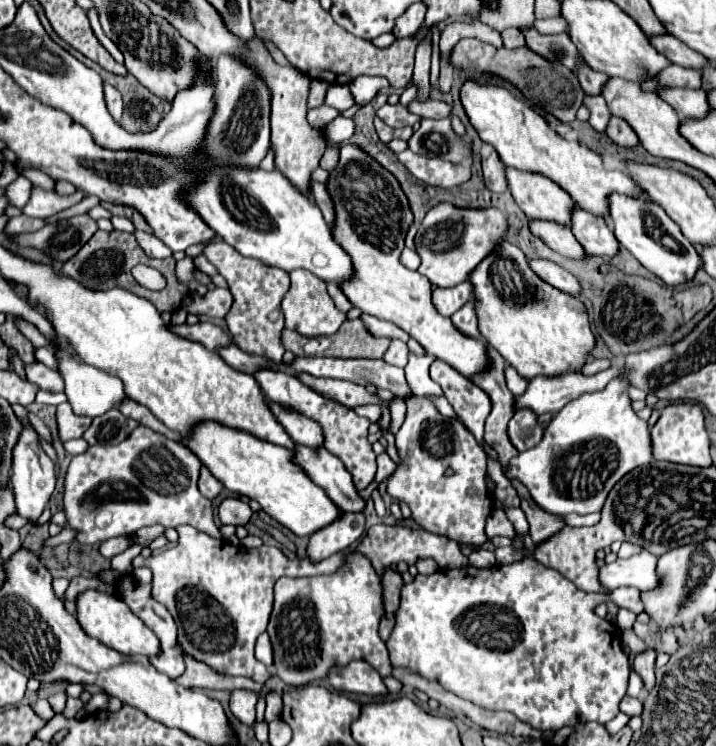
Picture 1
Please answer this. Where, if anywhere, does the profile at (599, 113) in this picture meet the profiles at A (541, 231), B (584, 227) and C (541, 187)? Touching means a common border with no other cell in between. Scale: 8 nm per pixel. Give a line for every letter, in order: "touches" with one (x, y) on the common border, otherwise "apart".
A: apart
B: apart
C: apart

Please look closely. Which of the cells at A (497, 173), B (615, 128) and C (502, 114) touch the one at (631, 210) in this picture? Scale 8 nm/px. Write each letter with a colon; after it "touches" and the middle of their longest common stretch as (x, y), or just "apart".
A: apart
B: apart
C: touches (620, 193)

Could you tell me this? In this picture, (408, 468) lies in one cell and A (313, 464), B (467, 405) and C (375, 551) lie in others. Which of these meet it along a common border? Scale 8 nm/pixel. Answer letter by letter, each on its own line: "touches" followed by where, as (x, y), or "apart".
A: apart
B: touches (471, 434)
C: touches (441, 535)

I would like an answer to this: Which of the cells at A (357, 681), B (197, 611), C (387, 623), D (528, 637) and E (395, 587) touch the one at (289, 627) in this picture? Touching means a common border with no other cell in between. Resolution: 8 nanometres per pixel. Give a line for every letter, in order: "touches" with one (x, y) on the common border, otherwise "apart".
A: touches (350, 663)
B: touches (298, 576)
C: touches (378, 628)
D: touches (388, 654)
E: touches (382, 594)

